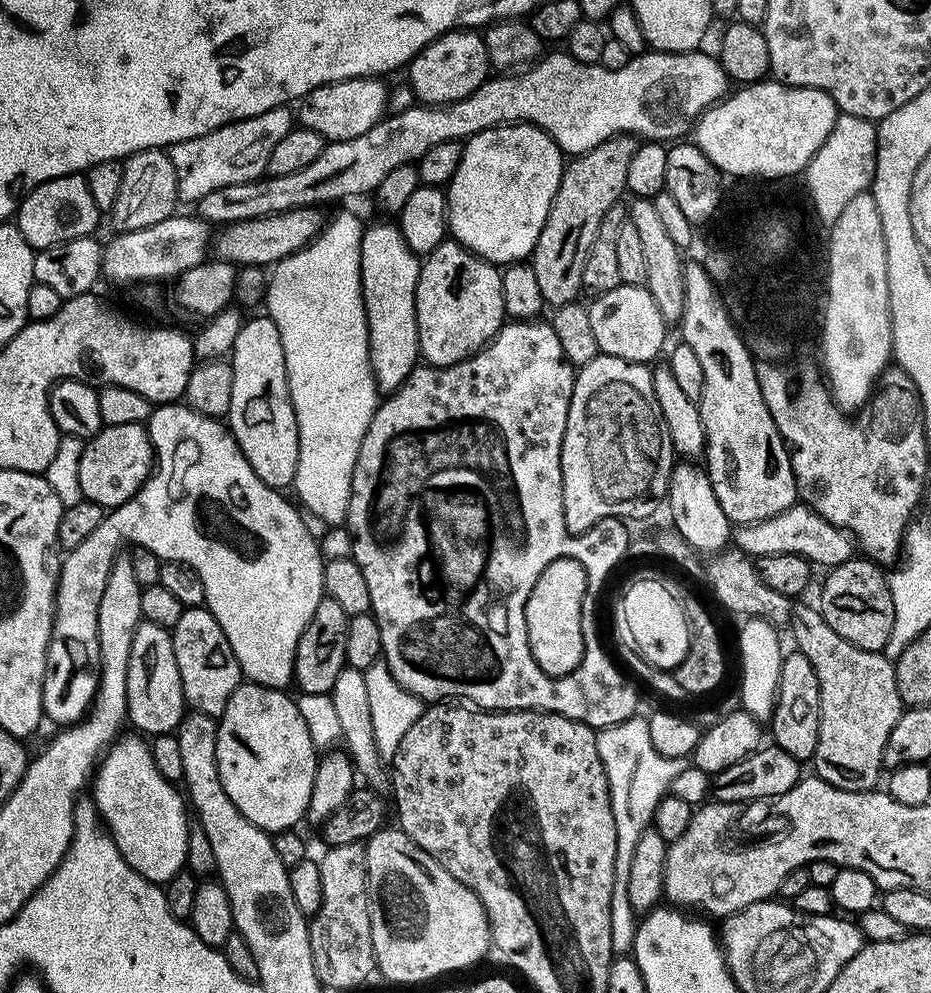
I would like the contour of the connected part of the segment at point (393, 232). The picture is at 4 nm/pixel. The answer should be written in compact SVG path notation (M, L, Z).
M371 224L364 229L360 247L360 285L368 319L368 349L376 387L391 394L401 388L421 359L416 321L416 287L421 257L406 246L399 227Z

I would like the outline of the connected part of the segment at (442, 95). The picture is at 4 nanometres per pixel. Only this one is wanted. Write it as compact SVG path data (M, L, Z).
M453 30L444 33L437 40L431 40L427 46L420 51L411 64L407 65L408 84L412 92L417 96L419 103L424 106L439 106L442 104L453 104L478 90L484 81L489 79L492 63L486 54L486 42L483 35L476 30Z

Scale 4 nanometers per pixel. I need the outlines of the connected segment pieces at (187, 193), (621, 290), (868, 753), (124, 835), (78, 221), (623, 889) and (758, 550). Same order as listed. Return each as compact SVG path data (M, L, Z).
M288 106L271 108L257 116L235 120L210 134L171 145L167 153L170 162L174 162L179 199L195 202L210 194L210 190L222 190L222 186L261 179L268 172L274 146L278 146L278 142L282 142L294 127L294 112L290 109Z
M620 283L614 290L599 293L593 300L596 301L587 305L590 314L590 330L594 330L594 339L598 341L603 355L638 362L639 364L648 364L663 350L666 325L648 287L643 284Z
M800 604L792 612L795 647L814 666L820 687L820 725L815 775L847 792L871 792L884 768L886 738L898 722L902 701L896 670L887 655L867 652L844 640L827 624L819 607Z
M121 735L101 759L90 784L90 795L96 801L103 827L117 844L125 862L147 880L167 882L185 867L190 812L181 789L173 781L158 774L151 747L139 735L131 735Z
M83 175L59 176L42 182L21 199L15 213L16 229L33 250L58 246L74 238L91 236L100 224L102 209L94 202L90 186Z
M643 715L632 716L621 724L612 724L609 728L601 728L596 732L598 742L598 754L602 758L602 766L606 770L606 778L610 786L610 802L612 803L612 813L614 814L614 826L616 827L616 853L614 854L614 890L610 890L610 942L613 953L631 953L632 943L636 937L636 925L638 914L630 906L630 862L634 858L634 846L638 846L638 838L646 829L651 827L655 819L656 808L669 793L672 782L678 774L682 774L692 766L689 757L666 758L660 756L658 750L650 742L650 726Z
M800 502L765 520L753 524L741 524L734 532L735 547L740 548L749 557L801 556L813 565L828 564L827 566L835 566L850 559L848 540L850 544L847 531L837 528L835 524L819 516L813 508Z

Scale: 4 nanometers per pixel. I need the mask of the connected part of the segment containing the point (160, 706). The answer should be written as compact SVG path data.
M147 622L137 626L128 655L126 690L128 691L127 723L133 724L137 728L133 728L137 733L151 738L167 732L175 733L179 729L186 715L186 701L169 629Z

